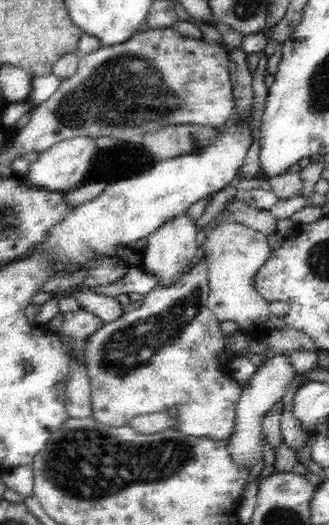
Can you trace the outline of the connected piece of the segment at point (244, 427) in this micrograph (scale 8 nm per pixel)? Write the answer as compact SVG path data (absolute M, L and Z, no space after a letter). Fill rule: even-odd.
M287 353L272 354L269 360L265 360L261 367L257 368L257 372L243 384L243 392L239 398L237 419L235 419L234 431L227 438L230 445L230 456L235 458L235 465L245 465L252 469L255 463L262 456L263 447L261 447L261 420L265 418L265 414L271 411L285 397L288 389L295 385L298 373L293 367L292 361Z

